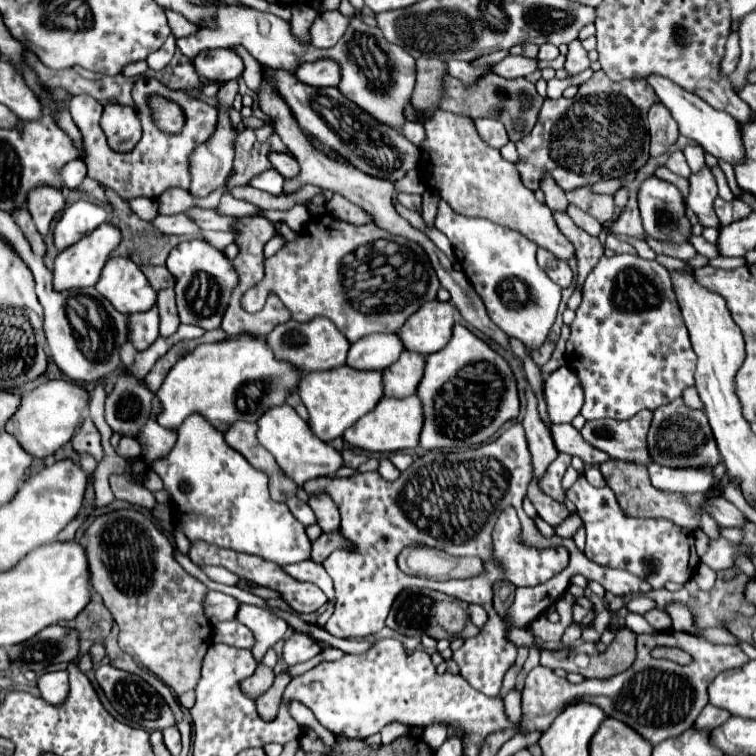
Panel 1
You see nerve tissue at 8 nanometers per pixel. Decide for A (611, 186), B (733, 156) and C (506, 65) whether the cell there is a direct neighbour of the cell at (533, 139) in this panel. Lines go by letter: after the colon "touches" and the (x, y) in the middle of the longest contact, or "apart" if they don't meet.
A: touches (607, 179)
B: touches (653, 89)
C: apart

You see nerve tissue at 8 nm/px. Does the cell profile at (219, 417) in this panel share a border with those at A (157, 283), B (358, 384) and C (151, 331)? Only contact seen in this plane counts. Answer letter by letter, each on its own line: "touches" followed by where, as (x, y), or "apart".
A: apart
B: touches (298, 382)
C: apart

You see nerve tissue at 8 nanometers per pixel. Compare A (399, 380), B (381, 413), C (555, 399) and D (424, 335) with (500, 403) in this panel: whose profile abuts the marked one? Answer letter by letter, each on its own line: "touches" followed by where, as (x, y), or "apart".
A: touches (422, 375)
B: touches (422, 416)
C: apart
D: touches (446, 343)

